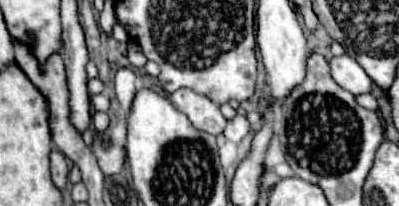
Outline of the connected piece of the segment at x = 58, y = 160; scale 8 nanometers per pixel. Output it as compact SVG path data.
M53 149L53 153L51 153L51 177L53 177L53 183L57 189L65 189L67 175L69 175L69 167L65 163L65 155L59 153L57 149Z

